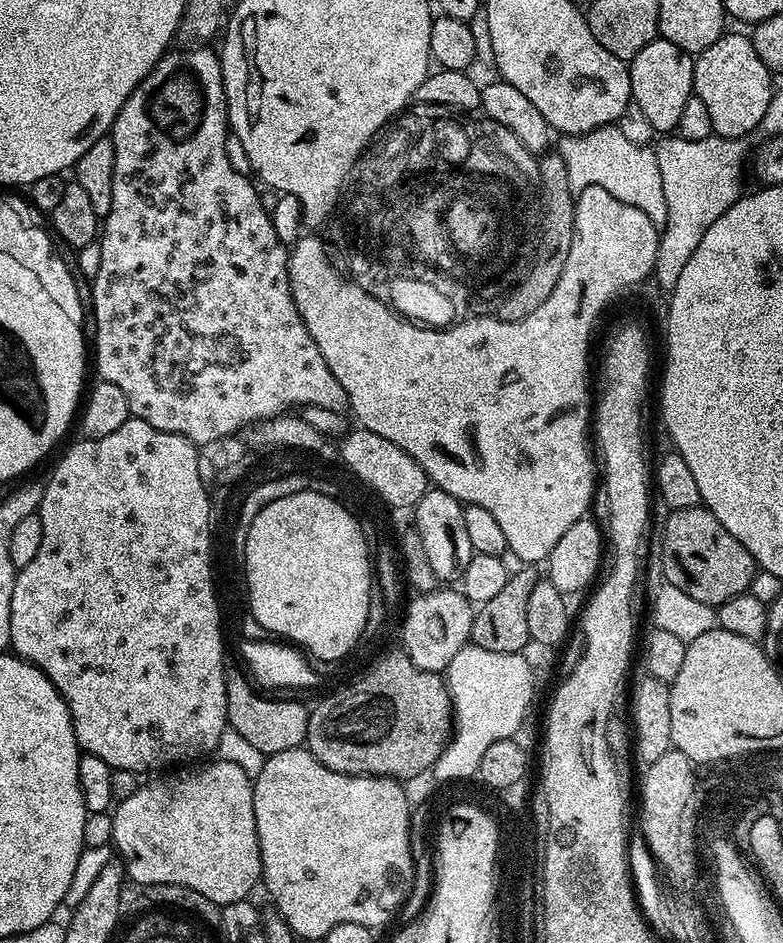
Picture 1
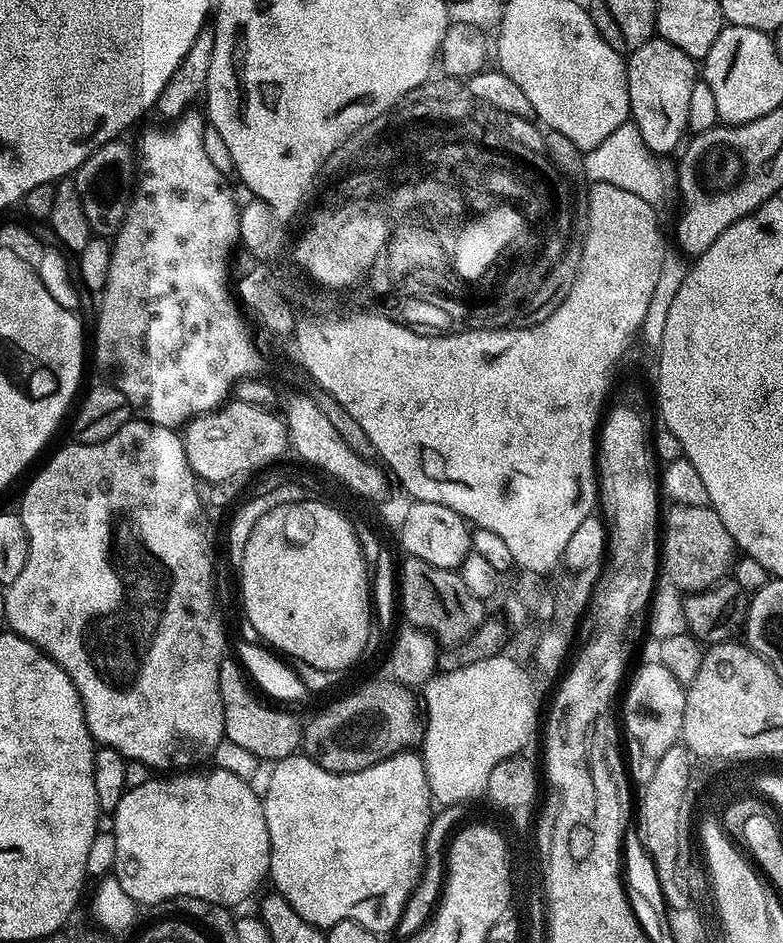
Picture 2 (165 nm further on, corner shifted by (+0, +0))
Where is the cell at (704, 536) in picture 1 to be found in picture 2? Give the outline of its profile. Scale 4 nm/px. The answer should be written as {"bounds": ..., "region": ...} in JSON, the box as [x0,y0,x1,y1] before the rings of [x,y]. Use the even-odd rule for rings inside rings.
{"bounds":[662,504,734,592],"region":[[[672,504],[662,516],[662,572],[677,588],[700,592],[719,584],[729,575],[734,563],[734,545],[730,530],[710,506]]]}

